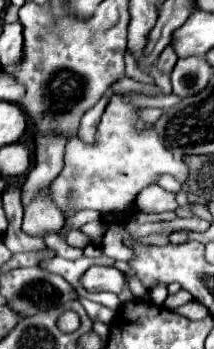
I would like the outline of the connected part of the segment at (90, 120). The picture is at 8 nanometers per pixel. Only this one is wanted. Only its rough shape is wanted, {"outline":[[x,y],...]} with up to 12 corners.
{"outline":[[102,96],[82,116],[78,138],[94,144],[94,134],[100,116],[108,104],[108,96]]}

